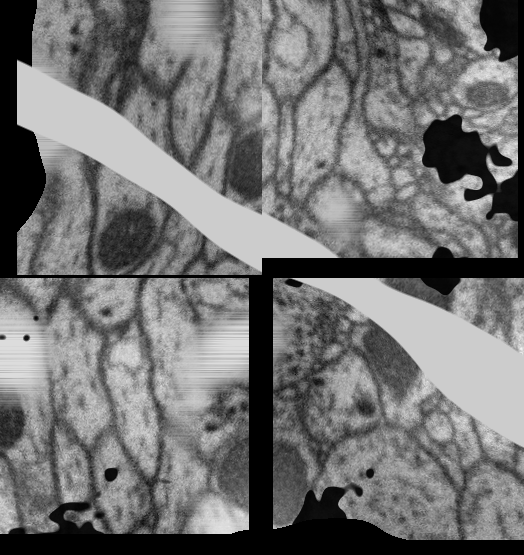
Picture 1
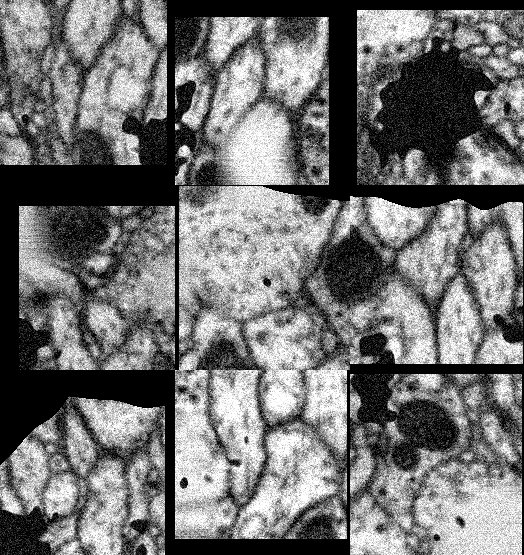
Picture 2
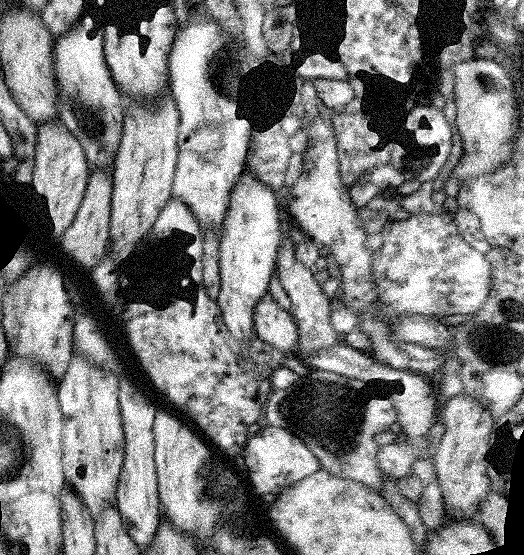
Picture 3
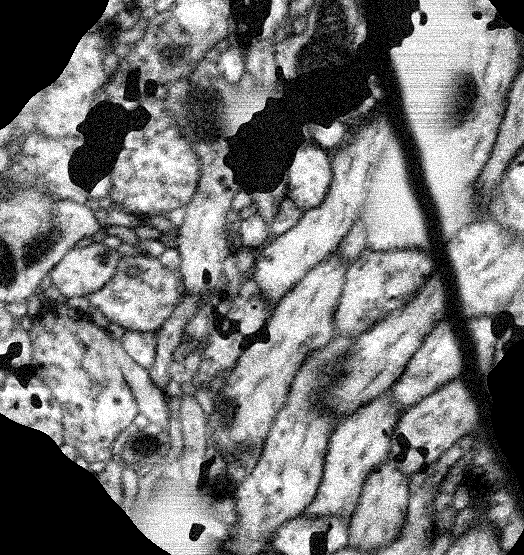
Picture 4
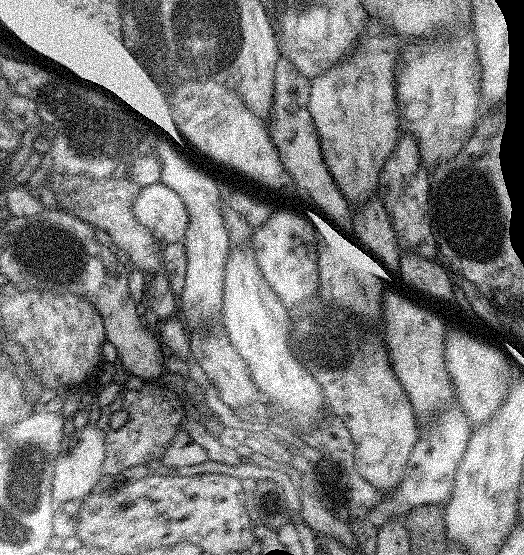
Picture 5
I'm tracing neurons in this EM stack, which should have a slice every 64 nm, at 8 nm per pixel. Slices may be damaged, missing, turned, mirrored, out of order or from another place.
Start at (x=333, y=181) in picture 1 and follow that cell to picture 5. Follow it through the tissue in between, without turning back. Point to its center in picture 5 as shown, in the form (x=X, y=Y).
(x=162, y=209)

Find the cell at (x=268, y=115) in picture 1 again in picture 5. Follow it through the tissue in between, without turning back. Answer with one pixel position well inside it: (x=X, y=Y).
(x=286, y=251)

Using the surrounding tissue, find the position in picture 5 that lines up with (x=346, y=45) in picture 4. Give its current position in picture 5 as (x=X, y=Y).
(x=93, y=110)

